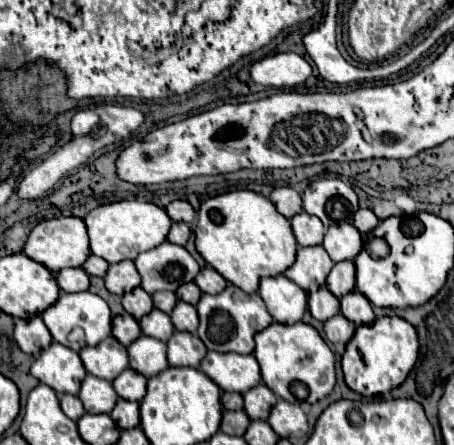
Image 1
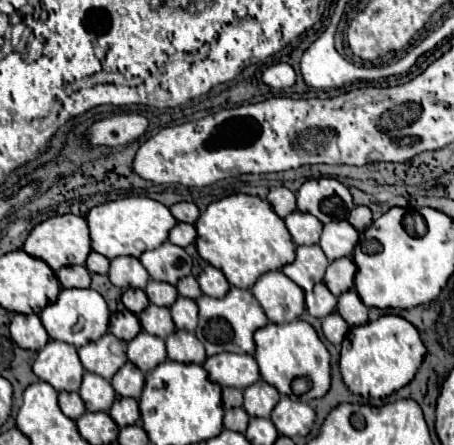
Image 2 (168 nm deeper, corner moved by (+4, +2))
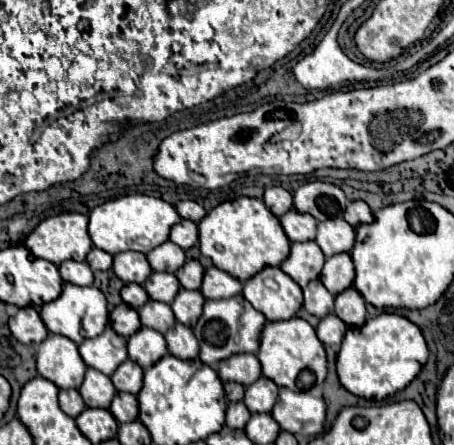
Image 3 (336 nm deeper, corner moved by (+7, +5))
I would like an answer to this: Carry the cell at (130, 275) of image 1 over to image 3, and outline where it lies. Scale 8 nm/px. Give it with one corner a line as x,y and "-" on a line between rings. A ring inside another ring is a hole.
124,251
114,255
114,273
120,277
124,283
144,283
148,275
152,273
152,267
146,259
144,253
136,251

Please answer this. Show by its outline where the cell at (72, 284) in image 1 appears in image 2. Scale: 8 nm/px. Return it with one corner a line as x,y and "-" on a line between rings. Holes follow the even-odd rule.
65,266
57,272
57,280
63,288
89,288
91,276
85,266

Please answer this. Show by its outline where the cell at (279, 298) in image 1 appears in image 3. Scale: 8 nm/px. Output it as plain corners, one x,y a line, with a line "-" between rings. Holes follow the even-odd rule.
266,267
246,281
242,295
268,321
284,321
302,307
302,289
280,267

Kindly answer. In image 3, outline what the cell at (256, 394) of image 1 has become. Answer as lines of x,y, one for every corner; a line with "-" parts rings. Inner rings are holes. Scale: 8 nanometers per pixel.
260,377
256,383
246,387
244,405
250,413
270,413
278,397
278,385
268,377

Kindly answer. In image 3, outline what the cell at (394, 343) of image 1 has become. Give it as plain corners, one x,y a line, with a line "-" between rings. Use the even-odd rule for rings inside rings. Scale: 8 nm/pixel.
384,313
366,321
360,327
350,327
338,353
336,369
340,383
362,399
384,401
394,393
402,391
424,367
428,359
428,347
422,331
406,317

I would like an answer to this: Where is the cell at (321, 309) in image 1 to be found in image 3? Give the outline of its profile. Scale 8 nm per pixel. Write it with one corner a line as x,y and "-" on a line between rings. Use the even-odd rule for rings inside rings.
318,279
304,289
304,309
318,319
334,313
334,297

